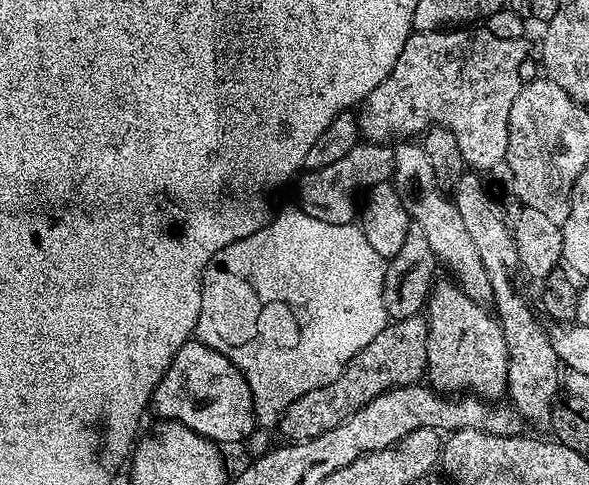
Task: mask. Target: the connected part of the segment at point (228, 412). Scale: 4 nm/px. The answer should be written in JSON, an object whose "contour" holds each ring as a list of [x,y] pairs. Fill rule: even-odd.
{"contour":[[[195,337],[188,339],[186,345],[182,345],[182,349],[174,353],[170,369],[166,369],[162,381],[154,389],[150,407],[153,412],[156,410],[160,414],[161,420],[186,425],[186,429],[212,440],[217,445],[243,444],[258,427],[256,411],[252,407],[252,390],[246,377],[242,377],[240,370],[225,355],[210,349]]]}

